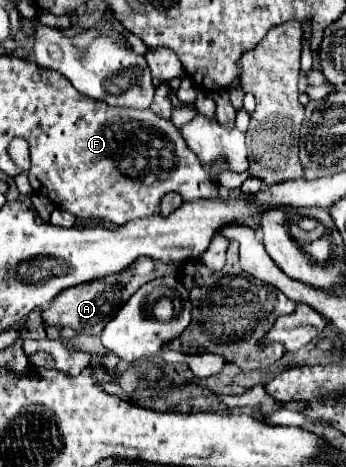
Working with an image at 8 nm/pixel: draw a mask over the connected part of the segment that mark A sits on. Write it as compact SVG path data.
M156 261L154 265L154 271L152 275L154 277L132 277L134 273L134 267L122 271L116 275L116 283L108 283L106 279L100 279L100 281L92 281L88 285L76 285L72 289L64 289L64 293L60 293L54 301L52 301L52 307L42 311L42 319L48 323L48 325L58 325L58 327L72 327L74 331L82 333L82 331L94 331L94 333L88 333L88 335L100 335L104 325L114 317L114 313L136 293L138 287L142 287L144 283L156 279L156 277L166 277L166 275L176 275L178 269L180 269L182 263L176 263L176 265L166 265L166 263L160 263Z

